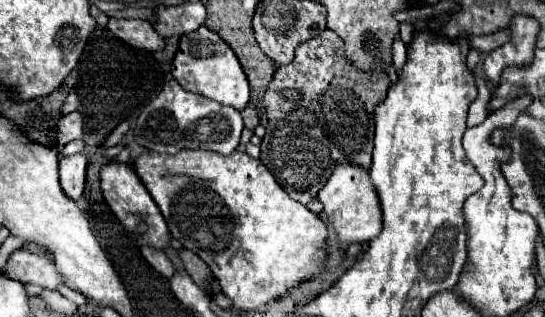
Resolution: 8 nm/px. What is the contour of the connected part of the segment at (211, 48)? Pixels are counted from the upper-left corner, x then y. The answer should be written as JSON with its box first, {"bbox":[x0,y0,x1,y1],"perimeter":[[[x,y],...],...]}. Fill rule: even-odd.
{"bbox":[173,26,249,110],"perimeter":[[[201,26],[199,30],[181,36],[179,50],[173,58],[173,78],[185,88],[205,98],[211,98],[223,106],[233,106],[243,110],[249,102],[249,84],[243,74],[243,68],[233,54],[233,50],[211,30]]]}

